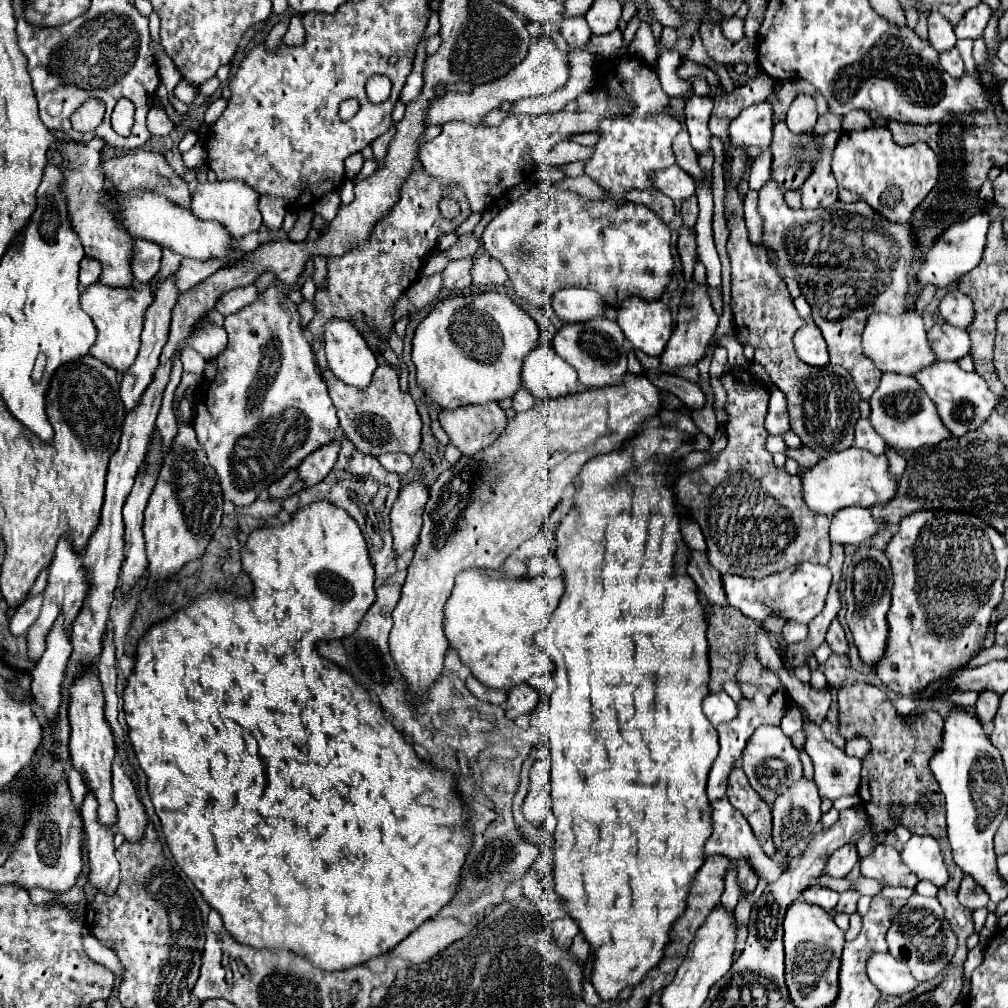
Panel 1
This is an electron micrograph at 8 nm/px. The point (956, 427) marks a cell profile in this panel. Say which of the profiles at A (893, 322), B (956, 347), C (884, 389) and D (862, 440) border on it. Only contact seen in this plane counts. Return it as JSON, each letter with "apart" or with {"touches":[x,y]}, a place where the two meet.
{"A":{"touches":[924,368]},"B":{"touches":[948,360]},"C":{"touches":[935,404]},"D":"apart"}

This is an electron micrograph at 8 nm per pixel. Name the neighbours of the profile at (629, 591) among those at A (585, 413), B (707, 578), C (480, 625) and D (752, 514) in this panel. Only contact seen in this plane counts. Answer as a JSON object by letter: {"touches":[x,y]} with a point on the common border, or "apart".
{"A":{"touches":[596,456]},"B":{"touches":[687,571]},"C":{"touches":[544,627]},"D":{"touches":[673,491]}}

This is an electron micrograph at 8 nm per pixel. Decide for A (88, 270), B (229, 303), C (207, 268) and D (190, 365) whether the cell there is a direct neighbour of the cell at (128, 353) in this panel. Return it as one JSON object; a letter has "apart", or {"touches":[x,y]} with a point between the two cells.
{"A":{"touches":[90,285]},"B":"apart","C":{"touches":[178,266]},"D":"apart"}

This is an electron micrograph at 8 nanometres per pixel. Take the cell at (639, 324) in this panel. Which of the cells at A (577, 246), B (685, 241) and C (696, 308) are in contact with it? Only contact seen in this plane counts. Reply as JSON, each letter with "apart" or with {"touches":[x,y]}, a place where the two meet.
{"A":{"touches":[640,299]},"B":"apart","C":{"touches":[666,342]}}

